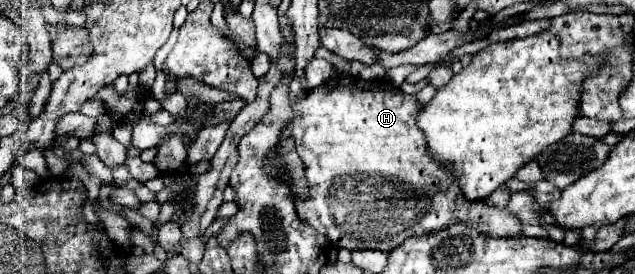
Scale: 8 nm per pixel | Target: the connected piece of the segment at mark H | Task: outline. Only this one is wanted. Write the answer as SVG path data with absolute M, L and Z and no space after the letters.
M350 75L334 77L326 85L310 89L306 97L292 103L294 117L284 125L280 139L292 139L296 143L296 153L304 163L304 173L308 179L308 197L296 195L294 199L298 217L318 233L328 237L332 235L332 239L338 241L338 247L346 247L350 251L392 251L392 247L398 247L400 241L408 237L432 231L438 233L460 221L490 237L520 235L522 223L512 219L508 211L490 209L482 201L462 199L448 167L440 167L428 157L424 133L414 121L418 111L420 103L412 95L402 95L386 79L364 81Z

